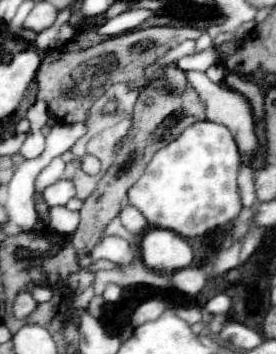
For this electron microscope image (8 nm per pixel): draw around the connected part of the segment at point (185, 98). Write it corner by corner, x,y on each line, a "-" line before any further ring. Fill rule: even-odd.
154,83
152,87
144,89
138,95
138,101
134,105
134,117
132,117
132,131
130,131
132,135
130,135
128,143
120,149
114,163
108,167
108,171
100,179
98,187
92,191
92,195
84,201
82,209
80,209
80,223
78,223
78,227
72,235
72,241
74,241
74,247
76,247
78,255
92,251
92,247
98,243
106,225
118,215
118,205
122,205
122,199
126,197
126,191
144,173
144,167
148,165
152,155
160,147
174,141
188,125
192,125
196,121
204,121
206,119
204,111
206,111
206,107
204,107
204,103
200,101
200,97
196,95
194,89
188,89
180,97
172,97
166,91
158,91
158,83

